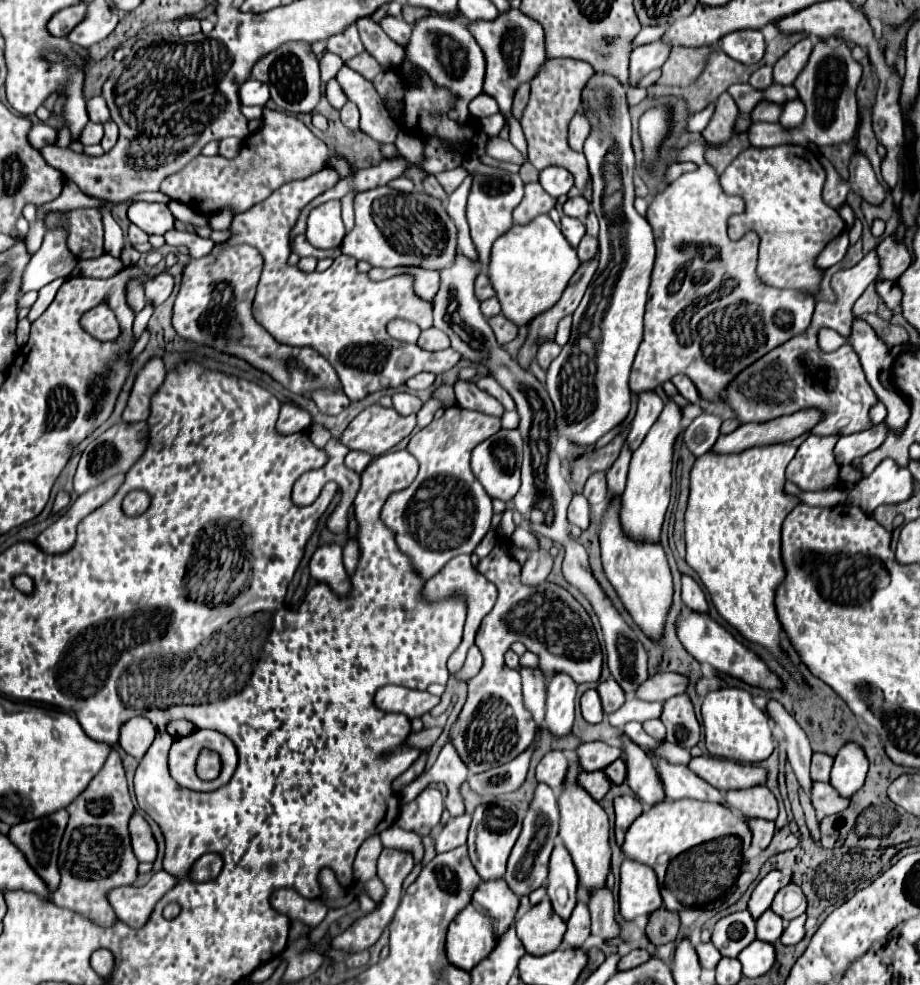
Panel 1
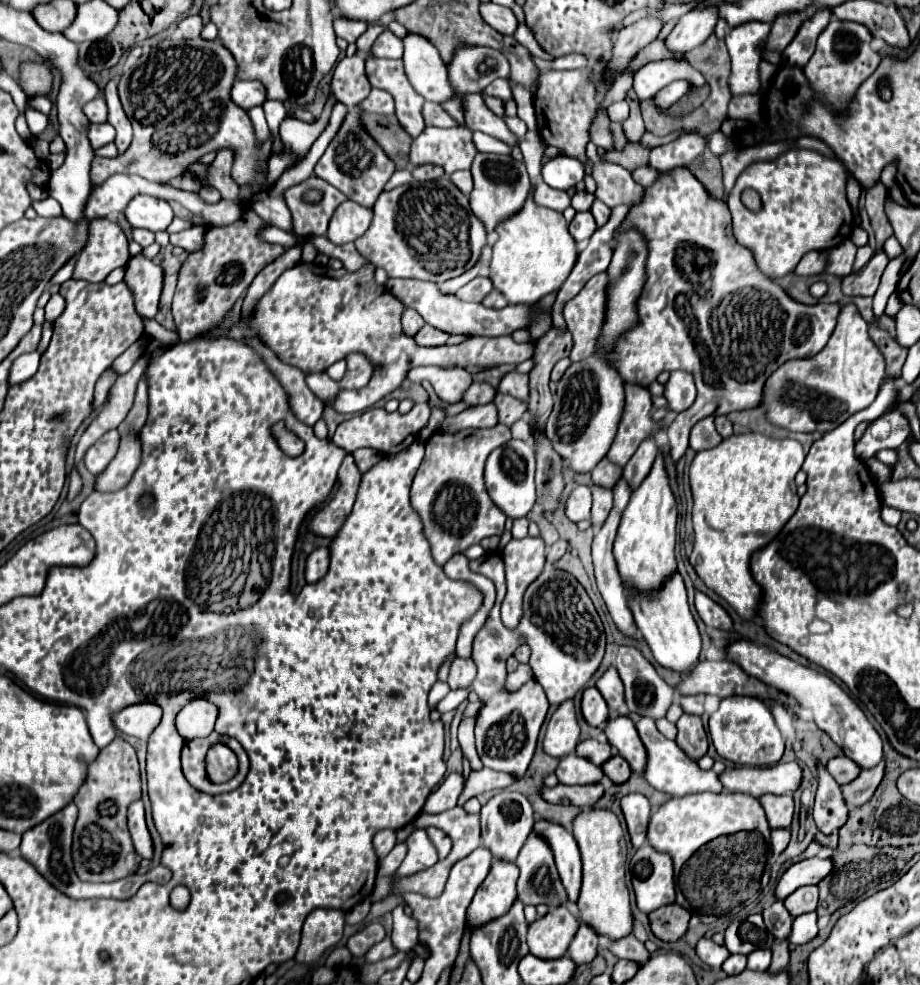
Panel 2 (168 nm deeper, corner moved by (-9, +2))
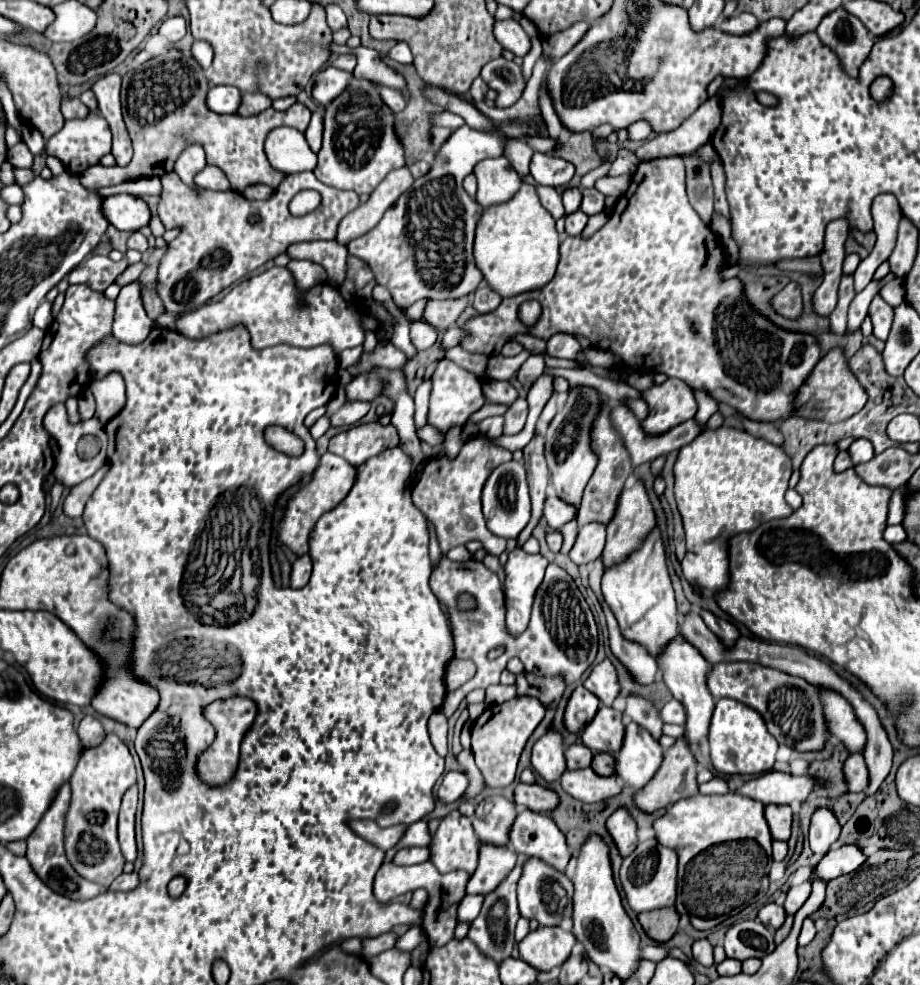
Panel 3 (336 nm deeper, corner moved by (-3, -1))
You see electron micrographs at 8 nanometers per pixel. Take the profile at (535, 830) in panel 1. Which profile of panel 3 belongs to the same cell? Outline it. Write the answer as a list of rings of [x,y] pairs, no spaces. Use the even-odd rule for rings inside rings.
[[[528,858],[522,880],[518,882],[518,904],[520,916],[526,920],[534,918],[540,926],[564,926],[564,920],[572,918],[572,880],[550,864],[538,858]]]

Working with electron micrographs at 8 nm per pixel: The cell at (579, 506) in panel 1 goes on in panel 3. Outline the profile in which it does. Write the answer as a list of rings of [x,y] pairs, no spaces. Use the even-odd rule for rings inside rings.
[[[548,496],[546,504],[544,504],[544,518],[548,522],[550,528],[558,530],[562,524],[566,524],[566,520],[572,520],[574,516],[574,508],[566,506],[562,500],[558,500],[556,496]]]

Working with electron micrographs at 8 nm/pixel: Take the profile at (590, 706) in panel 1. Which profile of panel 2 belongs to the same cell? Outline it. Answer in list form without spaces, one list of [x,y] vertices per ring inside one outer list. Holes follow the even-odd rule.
[[[588,687],[582,697],[582,715],[592,727],[600,727],[608,719],[608,705],[596,687]]]

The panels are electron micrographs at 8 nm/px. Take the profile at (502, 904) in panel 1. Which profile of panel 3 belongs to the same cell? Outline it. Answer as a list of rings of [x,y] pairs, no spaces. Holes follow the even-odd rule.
[[[480,844],[478,848],[478,868],[468,880],[468,894],[486,894],[492,892],[504,878],[510,868],[514,868],[518,856],[508,846]]]

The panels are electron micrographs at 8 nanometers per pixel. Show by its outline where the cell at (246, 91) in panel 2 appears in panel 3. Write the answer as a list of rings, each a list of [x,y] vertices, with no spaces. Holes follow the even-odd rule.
[[[214,86],[206,96],[206,106],[216,114],[234,114],[238,110],[240,90],[234,86]]]

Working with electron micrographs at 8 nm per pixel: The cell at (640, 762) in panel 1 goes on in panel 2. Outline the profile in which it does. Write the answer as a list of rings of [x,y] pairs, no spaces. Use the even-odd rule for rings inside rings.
[[[618,717],[606,725],[604,733],[610,745],[616,747],[618,753],[630,763],[630,769],[634,773],[644,773],[644,767],[648,763],[648,753],[644,743],[640,741],[634,723],[628,717]]]

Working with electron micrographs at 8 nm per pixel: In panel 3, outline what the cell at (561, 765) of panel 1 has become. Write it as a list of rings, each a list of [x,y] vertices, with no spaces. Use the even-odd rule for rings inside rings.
[[[592,768],[566,770],[562,774],[560,784],[570,796],[574,796],[576,800],[582,800],[586,804],[594,804],[594,802],[612,798],[612,796],[620,794],[624,788],[622,780],[616,774],[598,776]]]

